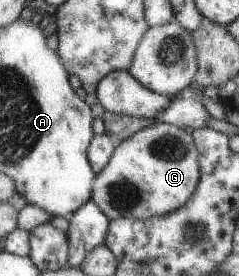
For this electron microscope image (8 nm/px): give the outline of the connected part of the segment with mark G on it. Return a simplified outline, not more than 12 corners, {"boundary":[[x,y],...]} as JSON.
{"boundary":[[157,121],[93,179],[110,221],[166,215],[200,176],[193,134]]}

